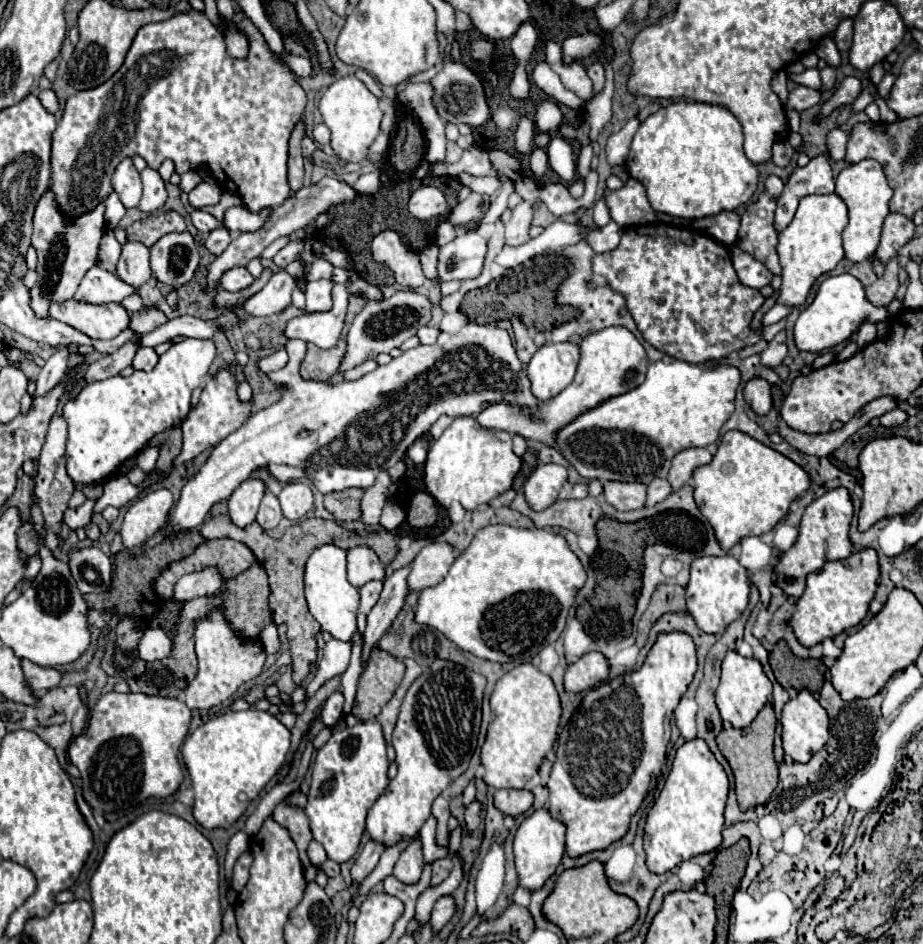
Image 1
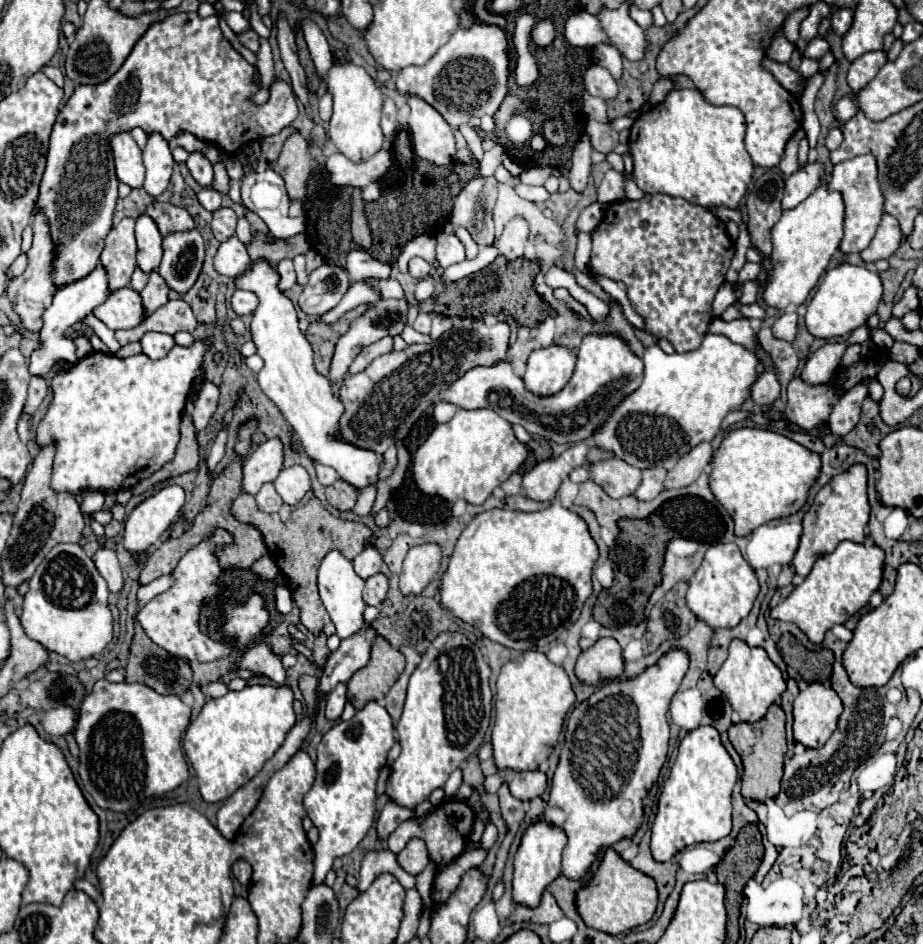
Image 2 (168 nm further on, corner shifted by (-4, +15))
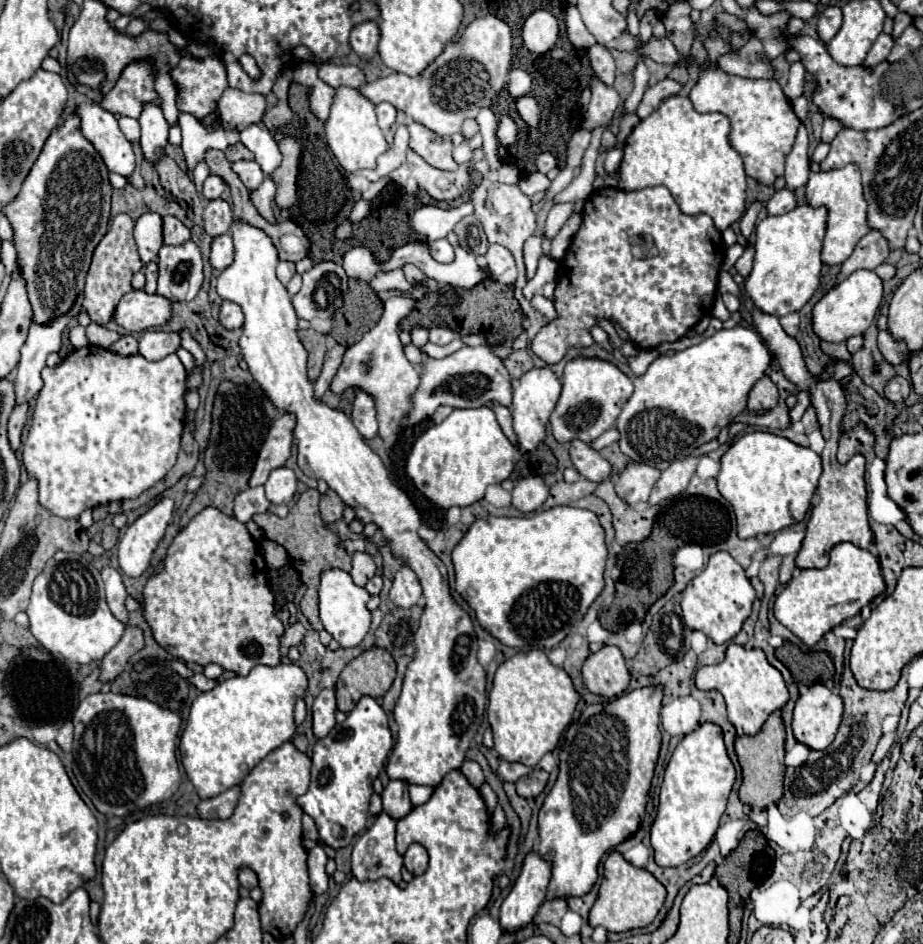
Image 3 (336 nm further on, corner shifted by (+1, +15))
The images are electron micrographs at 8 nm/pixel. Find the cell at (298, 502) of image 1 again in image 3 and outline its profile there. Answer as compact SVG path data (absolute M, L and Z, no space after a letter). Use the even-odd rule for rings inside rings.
M279 467L279 469L271 471L271 475L265 483L265 493L271 503L287 505L293 499L295 491L297 491L297 477L295 477L293 469Z

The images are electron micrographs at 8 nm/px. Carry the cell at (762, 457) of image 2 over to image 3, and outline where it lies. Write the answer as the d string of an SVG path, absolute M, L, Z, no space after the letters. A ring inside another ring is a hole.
M755 431L737 439L723 453L717 489L733 505L737 535L747 539L759 533L775 533L801 521L811 505L819 475L821 457L813 449L795 445L789 439L767 431Z

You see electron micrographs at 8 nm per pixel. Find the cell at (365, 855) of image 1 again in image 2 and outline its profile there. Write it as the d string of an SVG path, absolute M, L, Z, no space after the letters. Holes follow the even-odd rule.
M388 801L378 817L378 835L388 837L402 821L408 821L414 817L414 809L404 809L402 805L396 805L396 801Z

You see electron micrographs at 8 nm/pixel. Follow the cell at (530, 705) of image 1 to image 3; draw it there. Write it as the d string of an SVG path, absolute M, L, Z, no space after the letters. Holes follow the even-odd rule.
M539 649L521 651L497 667L489 693L487 717L493 729L495 751L509 763L535 767L539 759L557 747L563 729L569 725L579 693L569 675L555 667Z

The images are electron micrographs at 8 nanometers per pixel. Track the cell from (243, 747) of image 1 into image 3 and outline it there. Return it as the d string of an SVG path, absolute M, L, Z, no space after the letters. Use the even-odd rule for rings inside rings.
M281 663L277 667L257 665L247 677L225 679L213 691L201 693L193 701L179 753L185 773L201 799L215 797L241 783L265 755L293 739L297 731L293 707L305 689L307 677L295 663Z

